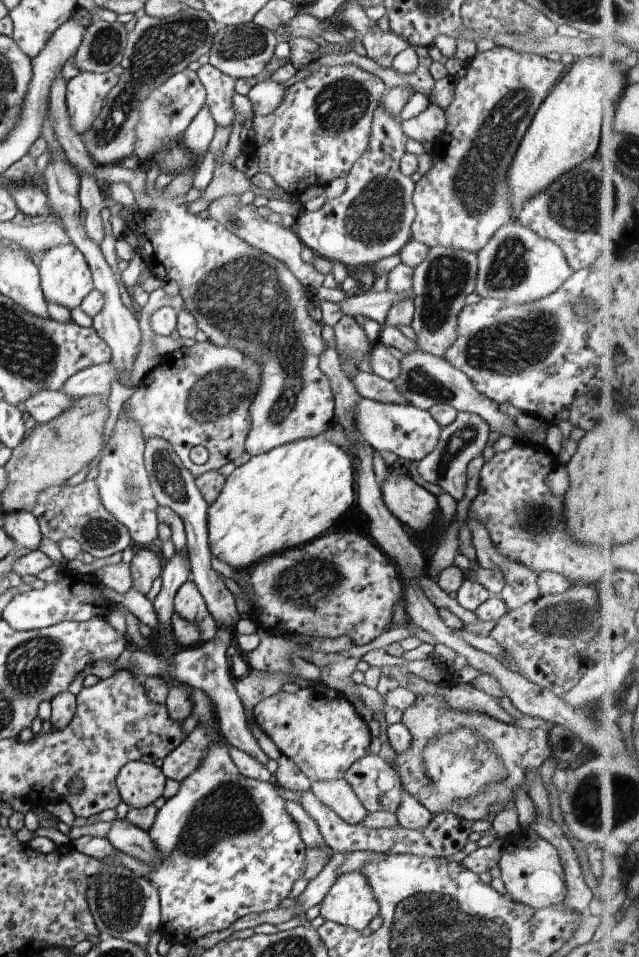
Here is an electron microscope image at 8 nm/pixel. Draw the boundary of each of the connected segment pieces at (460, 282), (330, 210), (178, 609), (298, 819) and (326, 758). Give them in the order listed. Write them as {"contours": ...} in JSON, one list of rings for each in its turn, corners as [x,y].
{"contours":[[[[430,247],[422,262],[413,266],[412,286],[415,314],[411,324],[416,333],[417,347],[441,354],[455,339],[455,323],[459,311],[465,308],[466,297],[476,288],[477,254],[456,248]]],[[[380,104],[374,112],[368,148],[345,177],[346,191],[338,198],[326,198],[322,208],[303,212],[296,219],[297,236],[315,255],[341,262],[347,268],[359,268],[400,254],[412,240],[415,183],[399,168],[408,142],[400,122],[400,118],[388,114]]],[[[191,580],[180,586],[173,601],[173,608],[178,616],[196,623],[198,627],[204,618],[210,616],[205,599],[200,595],[196,584]]],[[[286,801],[286,810],[288,810],[288,815],[294,818],[294,822],[298,824],[298,829],[300,832],[300,837],[305,843],[305,847],[308,848],[322,848],[326,852],[326,864],[330,864],[330,860],[334,856],[334,852],[328,847],[328,844],[324,841],[322,834],[320,834],[320,828],[318,824],[314,822],[314,818],[304,810],[304,808],[296,802]]],[[[323,684],[301,688],[294,694],[288,694],[284,691],[278,692],[278,694],[256,704],[252,712],[253,720],[273,741],[278,751],[292,760],[300,771],[308,777],[310,783],[344,779],[348,768],[356,760],[370,754],[372,737],[368,723],[361,718],[344,694],[327,688]]]]}

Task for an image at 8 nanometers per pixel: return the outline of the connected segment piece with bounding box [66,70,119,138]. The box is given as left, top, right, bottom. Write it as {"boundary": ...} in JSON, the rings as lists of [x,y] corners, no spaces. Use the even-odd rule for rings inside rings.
{"boundary":[[[112,70],[106,73],[82,71],[67,82],[68,118],[70,126],[81,138],[100,114],[110,90],[118,82],[119,78]]]}

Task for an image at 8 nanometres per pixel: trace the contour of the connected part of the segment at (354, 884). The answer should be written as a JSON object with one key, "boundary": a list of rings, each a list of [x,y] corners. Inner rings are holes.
{"boundary":[[[360,871],[342,874],[318,906],[320,917],[362,931],[379,914],[374,892]]]}

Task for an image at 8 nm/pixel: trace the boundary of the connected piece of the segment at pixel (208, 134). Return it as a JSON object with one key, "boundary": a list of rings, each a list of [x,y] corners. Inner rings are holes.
{"boundary":[[[205,105],[185,131],[182,144],[197,161],[200,161],[208,152],[216,127],[214,118],[208,106]]]}

